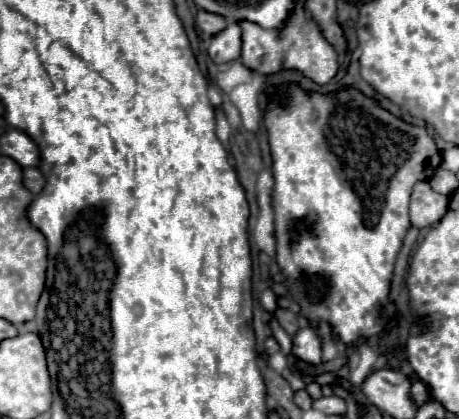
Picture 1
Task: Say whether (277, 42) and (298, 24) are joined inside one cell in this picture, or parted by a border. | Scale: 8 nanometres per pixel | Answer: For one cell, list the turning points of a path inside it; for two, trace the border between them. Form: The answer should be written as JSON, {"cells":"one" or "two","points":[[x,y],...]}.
{"cells":"one","points":[[289,36]]}

